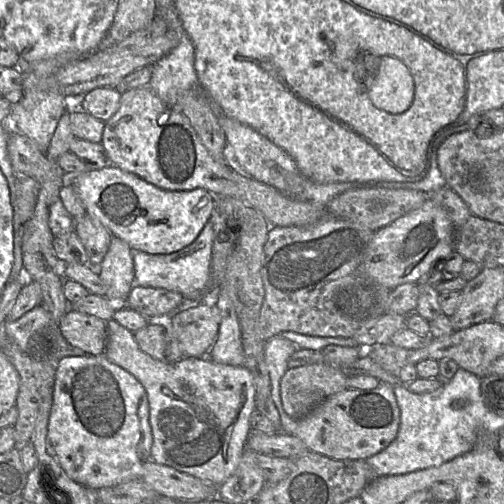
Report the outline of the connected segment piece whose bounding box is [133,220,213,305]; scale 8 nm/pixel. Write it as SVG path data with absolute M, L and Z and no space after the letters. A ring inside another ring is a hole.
M209 220L194 242L178 252L171 254L133 252L135 285L178 292L183 296L185 305L203 302L206 291L211 287L212 245L213 227Z

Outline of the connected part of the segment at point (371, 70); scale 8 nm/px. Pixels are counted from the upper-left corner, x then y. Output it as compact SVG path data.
M393 56L367 60L367 92L372 103L391 114L406 111L414 98L414 82L406 65Z

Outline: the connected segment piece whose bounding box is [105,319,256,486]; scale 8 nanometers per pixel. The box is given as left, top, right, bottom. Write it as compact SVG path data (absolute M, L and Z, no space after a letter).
M111 319L109 322L107 322L107 343L105 355L110 361L130 372L146 390L149 404L149 421L153 435L153 443L151 447L151 460L153 462L172 467L180 472L190 474L204 481L211 481L217 486L223 484L235 472L240 463L243 451L246 448L246 442L251 432L250 417L255 410L255 386L252 375L245 366L235 367L215 363L208 358L209 353L206 355L206 357L185 357L176 363L163 363L144 353L136 342L134 333L121 326L115 319Z

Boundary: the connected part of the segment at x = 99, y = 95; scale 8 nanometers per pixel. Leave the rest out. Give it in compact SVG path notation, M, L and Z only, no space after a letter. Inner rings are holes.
M98 87L85 94L79 101L72 101L71 108L80 108L106 122L117 112L121 95L116 87Z

